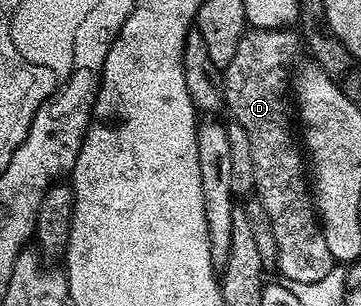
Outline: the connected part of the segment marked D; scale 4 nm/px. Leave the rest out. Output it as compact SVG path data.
M289 28L284 29L250 29L242 34L240 43L236 47L236 55L232 55L232 63L224 71L222 92L224 105L230 109L230 117L244 131L248 131L248 143L252 146L252 171L256 171L254 193L260 203L264 205L271 220L272 231L276 237L276 251L278 252L277 272L282 272L285 280L296 280L299 283L320 282L328 271L336 264L332 251L328 251L328 243L324 243L322 227L314 211L311 190L308 188L308 169L304 164L303 154L300 152L296 133L290 130L292 109L286 106L288 101L288 77L286 68L294 61L298 49L300 53L300 37L297 32Z

